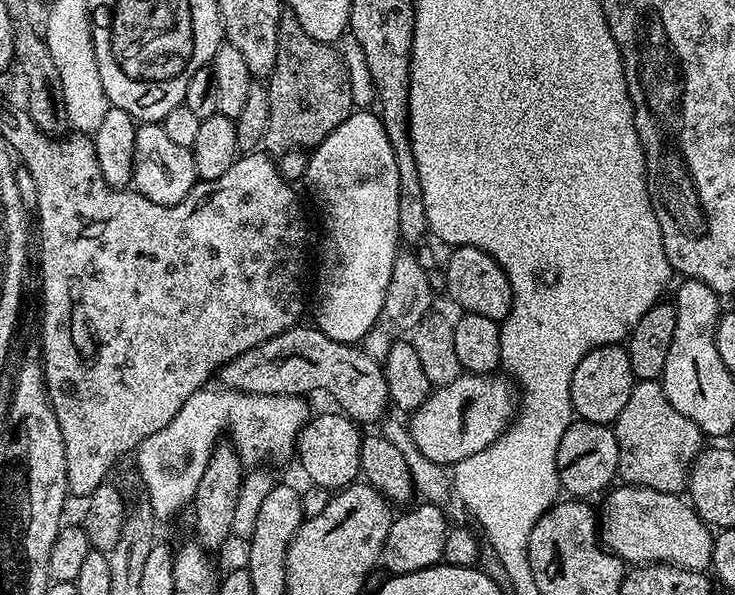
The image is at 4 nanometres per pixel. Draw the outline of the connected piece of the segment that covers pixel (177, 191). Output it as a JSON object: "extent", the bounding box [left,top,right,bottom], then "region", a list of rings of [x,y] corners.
{"extent":[132,122,198,206],"region":[[[144,122],[137,127],[134,138],[134,174],[132,184],[135,191],[140,192],[150,202],[158,202],[162,206],[174,206],[190,194],[190,190],[198,183],[192,149],[178,146],[178,142],[166,134],[163,123]]]}

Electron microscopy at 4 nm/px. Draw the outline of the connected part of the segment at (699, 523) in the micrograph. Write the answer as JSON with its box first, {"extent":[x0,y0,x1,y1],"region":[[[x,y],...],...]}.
{"extent":[606,486,713,572],"region":[[[620,486],[608,500],[606,544],[629,565],[675,564],[678,568],[704,572],[712,563],[713,535],[713,529],[700,519],[691,503],[675,492]]]}

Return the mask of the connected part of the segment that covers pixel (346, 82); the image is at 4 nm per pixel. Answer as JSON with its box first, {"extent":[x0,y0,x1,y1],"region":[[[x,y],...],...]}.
{"extent":[263,10,354,158],"region":[[[287,10],[281,11],[278,22],[278,62],[266,77],[269,92],[269,125],[266,126],[263,151],[279,158],[287,151],[296,149],[311,150],[323,142],[333,130],[348,116],[352,115],[354,105],[350,94],[350,74],[344,65],[343,55],[333,45],[318,42],[302,30],[302,22]]]}

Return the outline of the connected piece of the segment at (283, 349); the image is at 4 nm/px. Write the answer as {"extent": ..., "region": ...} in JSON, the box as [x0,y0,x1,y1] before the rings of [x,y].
{"extent":[218,326,390,426],"region":[[[315,326],[304,327],[287,328],[282,334],[254,346],[254,350],[246,350],[246,354],[238,354],[238,358],[221,366],[218,373],[219,383],[223,387],[233,388],[236,392],[267,396],[307,397],[308,392],[329,392],[336,399],[335,407],[343,415],[355,420],[357,425],[365,426],[364,424],[374,423],[387,408],[390,408],[384,364],[377,357],[371,356],[363,347],[338,342]]]}

